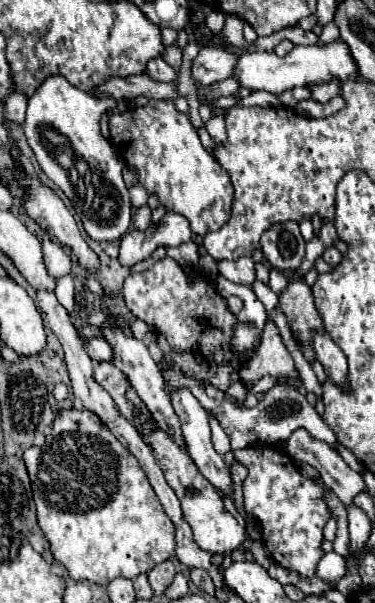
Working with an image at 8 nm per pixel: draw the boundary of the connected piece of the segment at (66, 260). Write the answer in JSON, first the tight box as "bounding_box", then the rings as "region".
{"bounding_box":[41,238,71,278],"region":[[[43,238],[41,248],[43,248],[43,264],[51,278],[61,278],[71,272],[71,258],[59,242],[51,238]]]}

